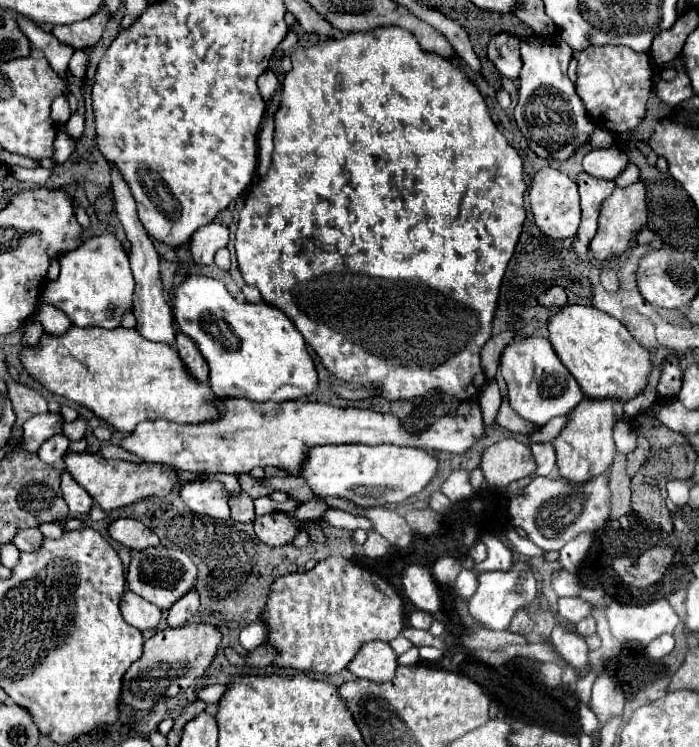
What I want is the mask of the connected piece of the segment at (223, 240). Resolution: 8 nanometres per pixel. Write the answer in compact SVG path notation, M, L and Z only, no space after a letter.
M220 223L200 227L190 239L190 253L194 265L214 265L214 253L228 245L228 229Z

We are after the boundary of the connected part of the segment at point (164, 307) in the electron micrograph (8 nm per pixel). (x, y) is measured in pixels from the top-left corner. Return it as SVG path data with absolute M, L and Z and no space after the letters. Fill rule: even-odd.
M112 167L112 185L114 185L114 199L116 199L116 211L118 217L122 221L122 227L126 231L128 241L132 243L130 249L130 267L132 267L132 275L136 279L136 289L134 289L134 315L136 315L136 329L150 341L160 341L160 343L174 343L174 327L172 327L172 309L168 305L168 301L164 299L164 285L160 279L160 259L156 249L152 247L146 229L140 225L138 217L136 217L136 203L134 197L128 189L128 185L124 183L124 179L120 177L118 169Z

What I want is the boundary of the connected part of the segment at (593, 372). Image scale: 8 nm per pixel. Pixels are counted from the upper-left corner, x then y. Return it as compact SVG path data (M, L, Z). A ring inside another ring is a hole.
M566 305L548 317L548 333L548 341L556 349L556 355L574 375L586 397L616 399L624 403L636 397L648 383L652 371L650 353L608 313L586 305Z

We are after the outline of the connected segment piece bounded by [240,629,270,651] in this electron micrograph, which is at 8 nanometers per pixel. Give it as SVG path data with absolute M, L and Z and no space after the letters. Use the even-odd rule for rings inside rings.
M264 629L264 633L240 633L240 643L244 649L254 651L258 645L262 645L266 635L270 635L270 629Z

